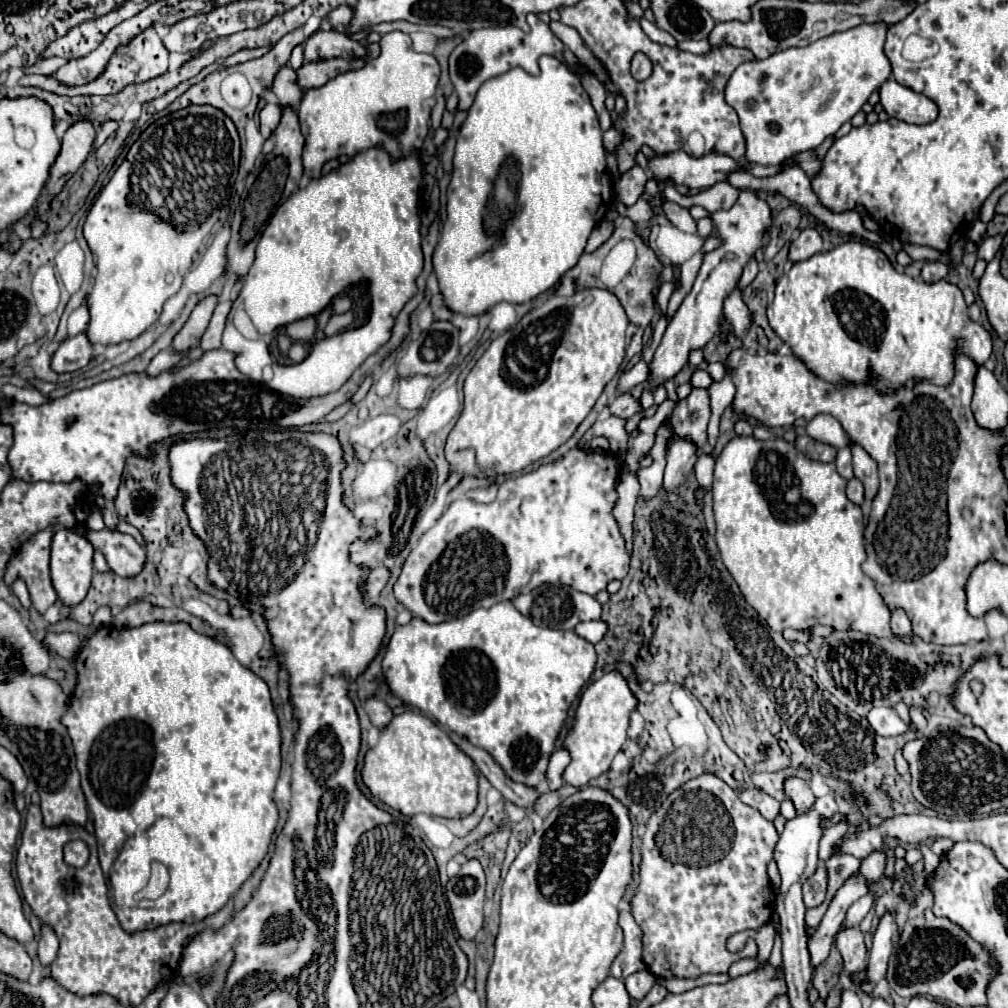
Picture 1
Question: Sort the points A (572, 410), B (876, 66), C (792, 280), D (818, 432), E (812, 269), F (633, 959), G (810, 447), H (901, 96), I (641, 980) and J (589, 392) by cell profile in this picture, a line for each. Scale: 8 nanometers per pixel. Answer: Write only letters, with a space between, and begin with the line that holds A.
A J
B
C E
D
F
G
H
I

